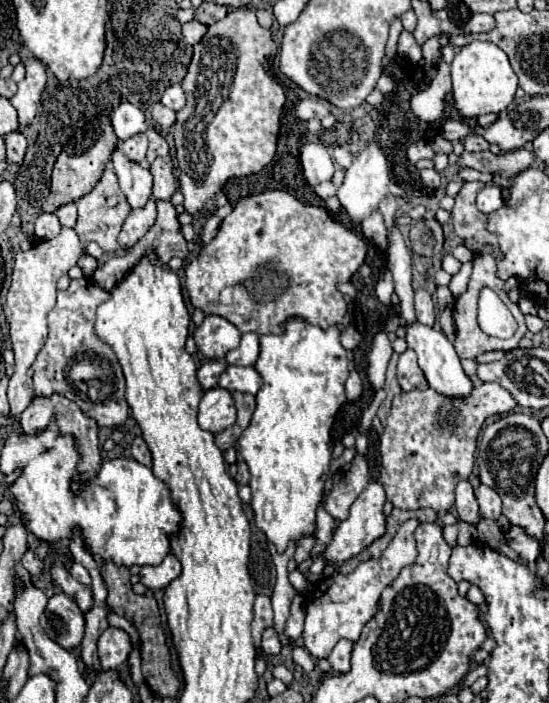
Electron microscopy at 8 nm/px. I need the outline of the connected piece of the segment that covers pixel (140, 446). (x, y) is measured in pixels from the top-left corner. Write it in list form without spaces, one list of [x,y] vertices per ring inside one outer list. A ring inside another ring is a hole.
[[[136,437],[136,439],[134,439],[134,443],[132,443],[132,457],[134,457],[138,463],[142,463],[142,465],[152,467],[152,453],[150,453],[150,449],[148,449],[148,445],[144,443],[142,437]]]

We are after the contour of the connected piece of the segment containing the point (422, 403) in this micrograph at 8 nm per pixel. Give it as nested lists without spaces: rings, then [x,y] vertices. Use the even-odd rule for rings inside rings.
[[[474,383],[474,389],[466,397],[446,397],[434,389],[412,389],[408,393],[400,393],[392,401],[392,409],[388,413],[388,421],[384,427],[384,435],[380,439],[380,483],[384,485],[388,501],[392,501],[398,509],[434,509],[438,513],[446,513],[454,505],[454,489],[456,483],[468,479],[474,469],[474,453],[478,433],[484,421],[496,413],[510,413],[516,407],[512,395],[500,387],[498,383]]]

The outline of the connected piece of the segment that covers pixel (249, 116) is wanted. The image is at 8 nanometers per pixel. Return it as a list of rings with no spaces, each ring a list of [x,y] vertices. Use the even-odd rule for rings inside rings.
[[[248,7],[232,9],[224,19],[210,25],[202,41],[194,45],[192,61],[186,77],[182,79],[182,89],[188,101],[186,107],[178,111],[178,119],[174,123],[176,161],[180,169],[178,179],[184,193],[184,207],[192,215],[200,213],[228,179],[258,173],[274,159],[286,91],[280,83],[276,83],[266,67],[266,45],[272,45],[272,31],[260,27],[254,11]]]

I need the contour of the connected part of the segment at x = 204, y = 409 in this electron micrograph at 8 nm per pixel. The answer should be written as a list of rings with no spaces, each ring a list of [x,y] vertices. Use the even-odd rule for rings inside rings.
[[[214,387],[204,391],[198,411],[198,423],[210,433],[220,433],[236,423],[236,407],[228,389]]]

